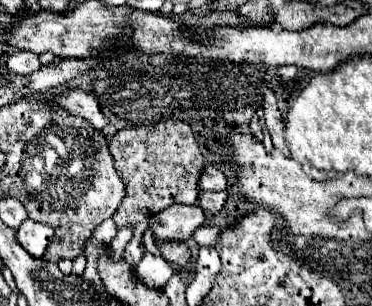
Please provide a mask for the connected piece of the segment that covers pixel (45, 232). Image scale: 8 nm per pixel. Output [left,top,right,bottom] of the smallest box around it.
[16,219,54,257]

